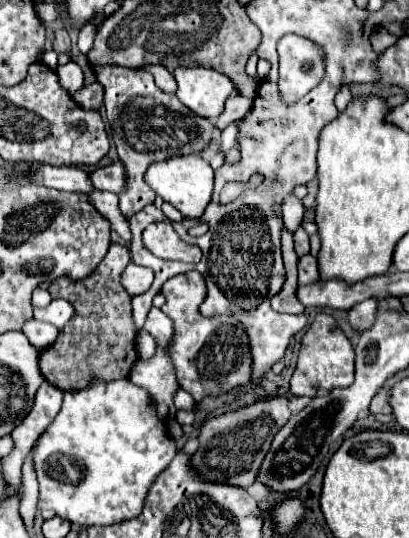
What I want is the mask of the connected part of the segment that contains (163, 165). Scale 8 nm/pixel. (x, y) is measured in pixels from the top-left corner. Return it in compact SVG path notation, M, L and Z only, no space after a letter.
M173 156L169 160L153 162L145 172L145 184L157 196L161 196L165 202L171 202L177 210L181 210L187 218L199 218L205 210L205 206L211 200L213 192L213 170L209 162L205 162L201 156Z

